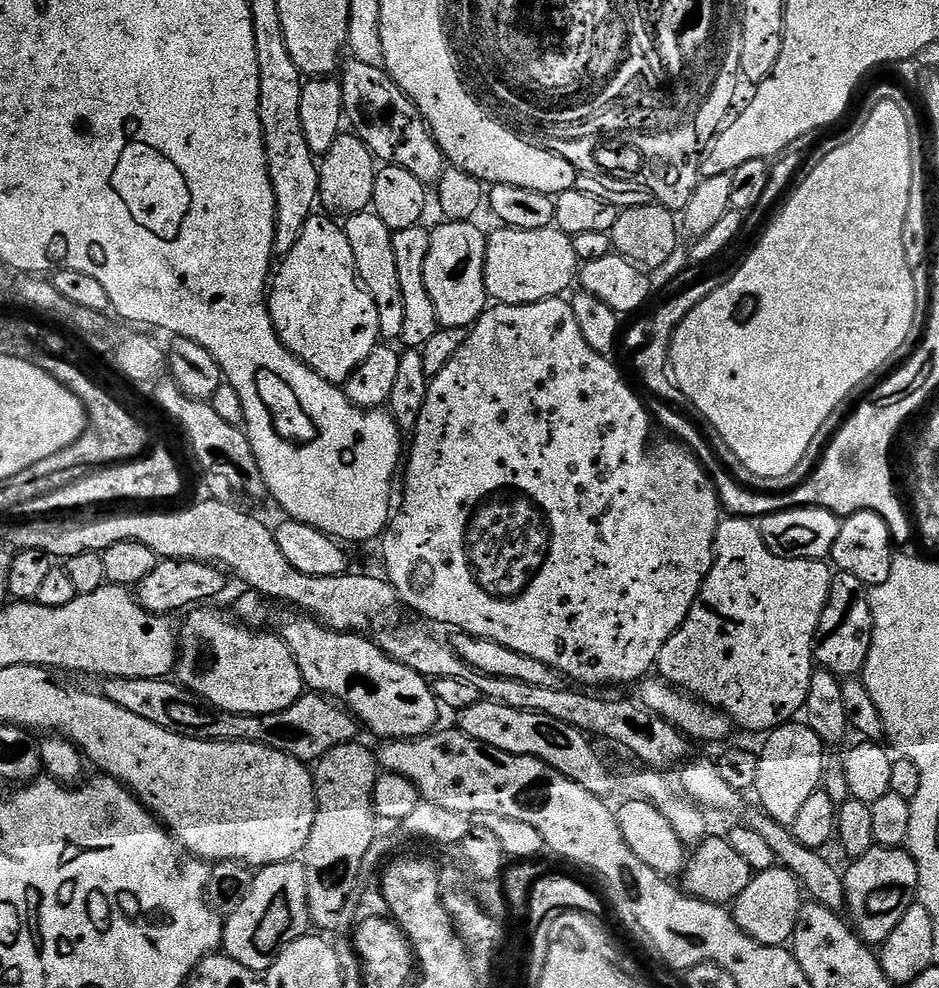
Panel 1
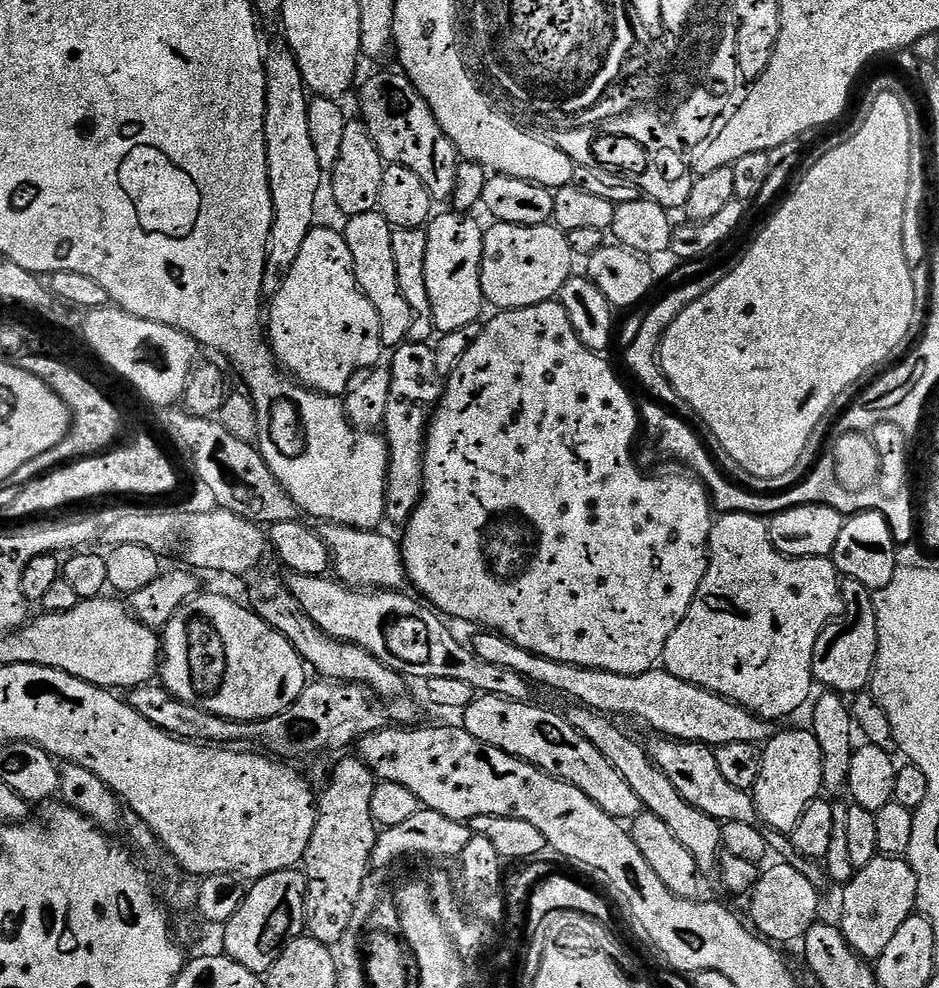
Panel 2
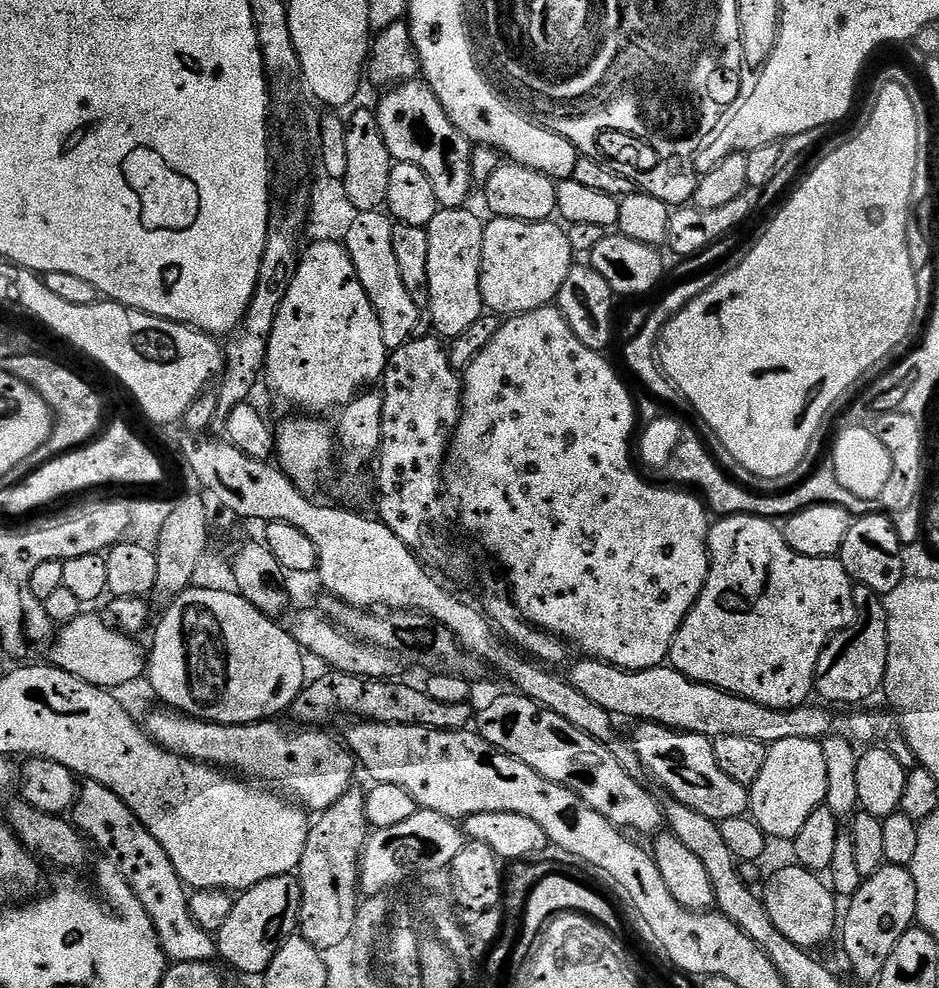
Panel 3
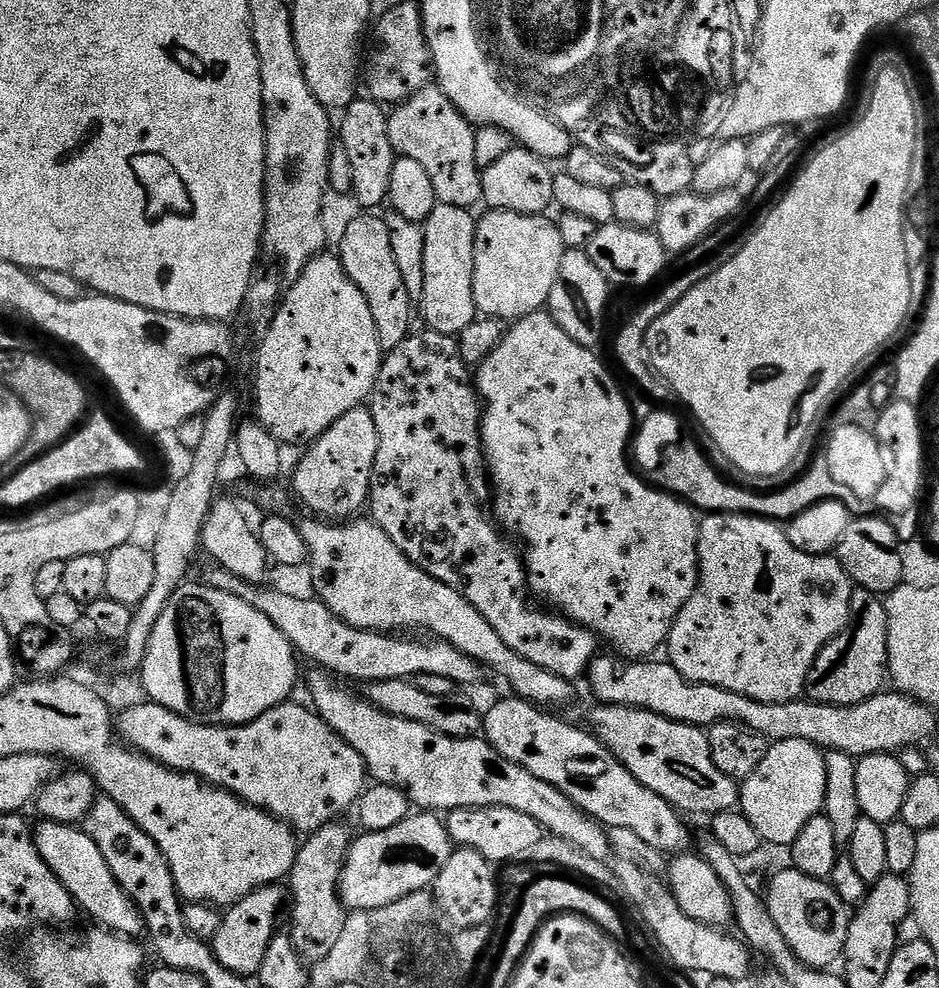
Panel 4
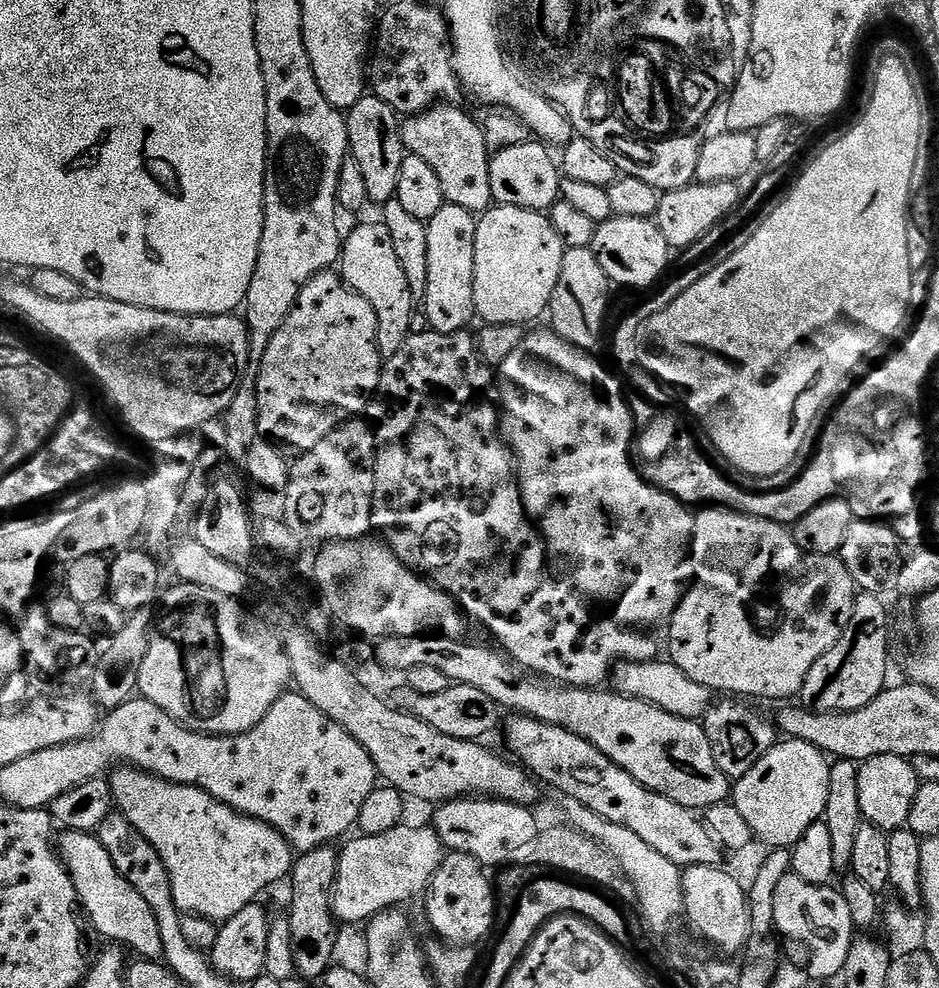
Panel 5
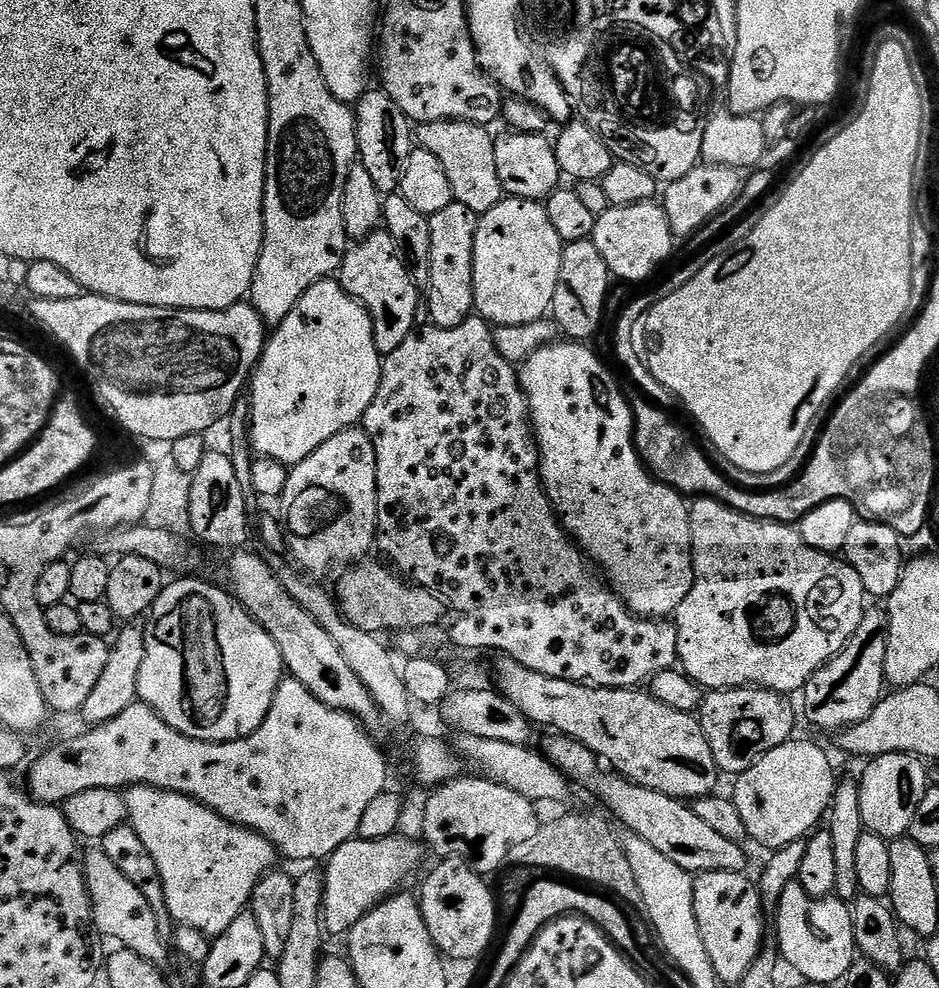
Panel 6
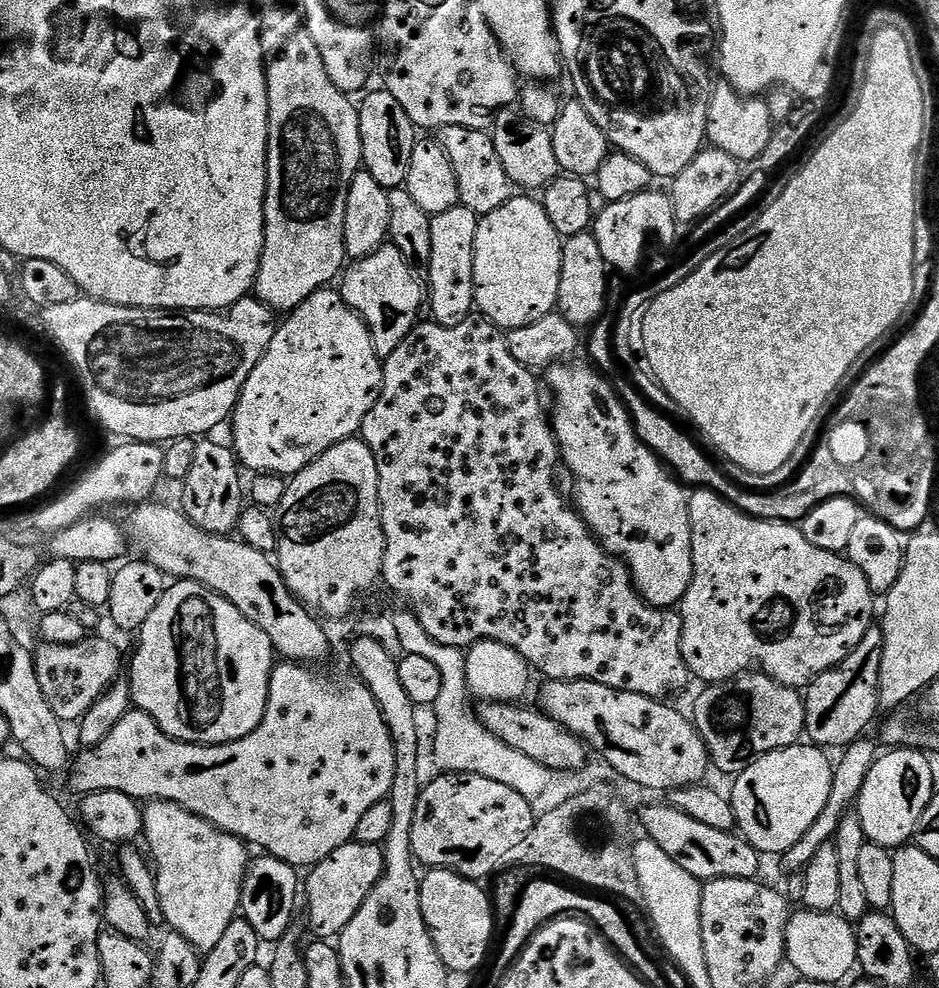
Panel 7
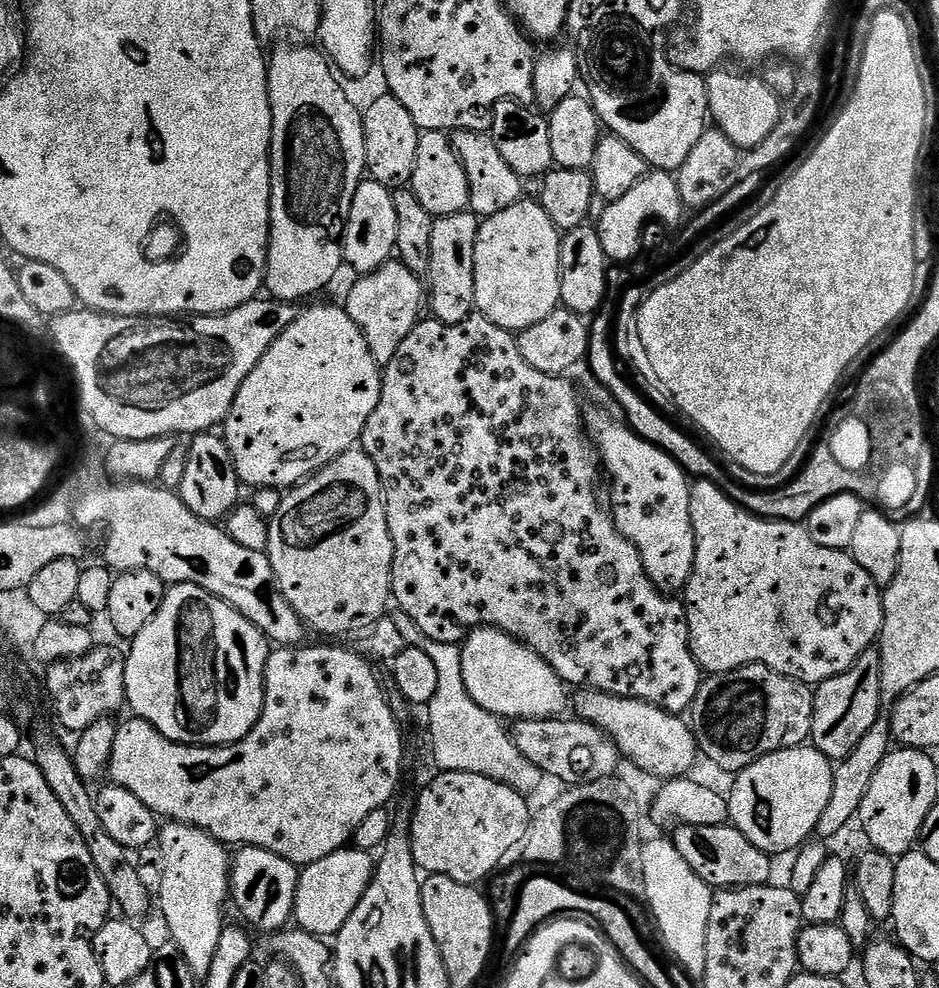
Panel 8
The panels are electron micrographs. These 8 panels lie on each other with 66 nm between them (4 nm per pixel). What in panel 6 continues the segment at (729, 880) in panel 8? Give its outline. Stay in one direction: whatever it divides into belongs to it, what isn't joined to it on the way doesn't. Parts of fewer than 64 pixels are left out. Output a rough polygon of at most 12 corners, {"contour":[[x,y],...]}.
{"contour":[[582,742],[543,755],[682,870],[744,872],[741,845],[685,801],[600,772]]}

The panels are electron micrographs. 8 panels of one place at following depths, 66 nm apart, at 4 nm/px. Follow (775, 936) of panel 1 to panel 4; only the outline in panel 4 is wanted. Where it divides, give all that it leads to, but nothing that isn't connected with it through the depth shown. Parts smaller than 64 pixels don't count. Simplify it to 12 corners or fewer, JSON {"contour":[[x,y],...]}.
{"contour":[[793,866],[771,880],[770,914],[800,961],[844,953],[849,907]]}

